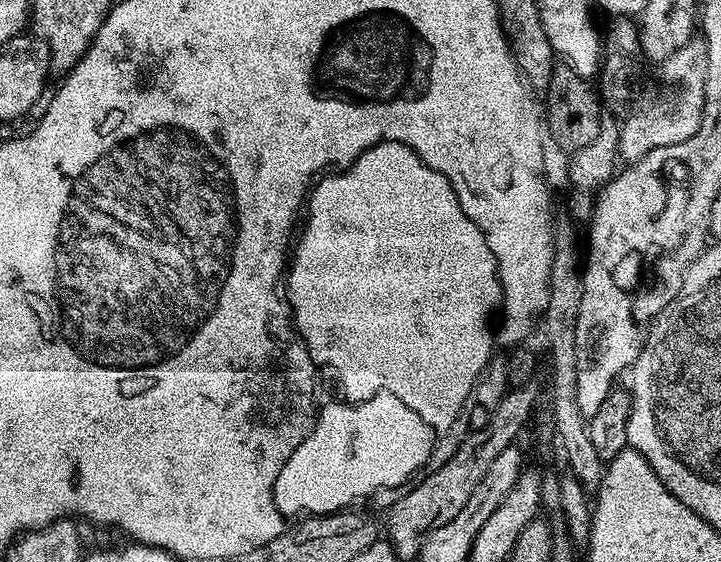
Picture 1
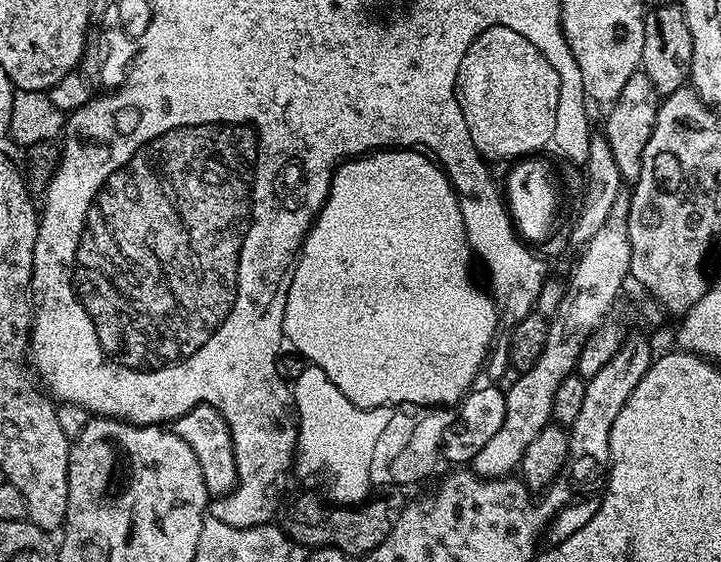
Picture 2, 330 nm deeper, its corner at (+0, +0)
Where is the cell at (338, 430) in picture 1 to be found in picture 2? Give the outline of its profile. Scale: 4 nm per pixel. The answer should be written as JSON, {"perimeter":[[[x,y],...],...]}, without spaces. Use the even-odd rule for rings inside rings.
{"perimeter":[[[305,365],[304,370],[293,379],[291,390],[297,414],[297,441],[294,457],[295,473],[304,476],[328,474],[330,478],[330,497],[342,506],[355,506],[369,497],[370,476],[372,474],[372,449],[375,448],[390,422],[389,405],[374,408],[362,408],[350,402],[339,390],[338,386],[326,377],[321,367]]]}

